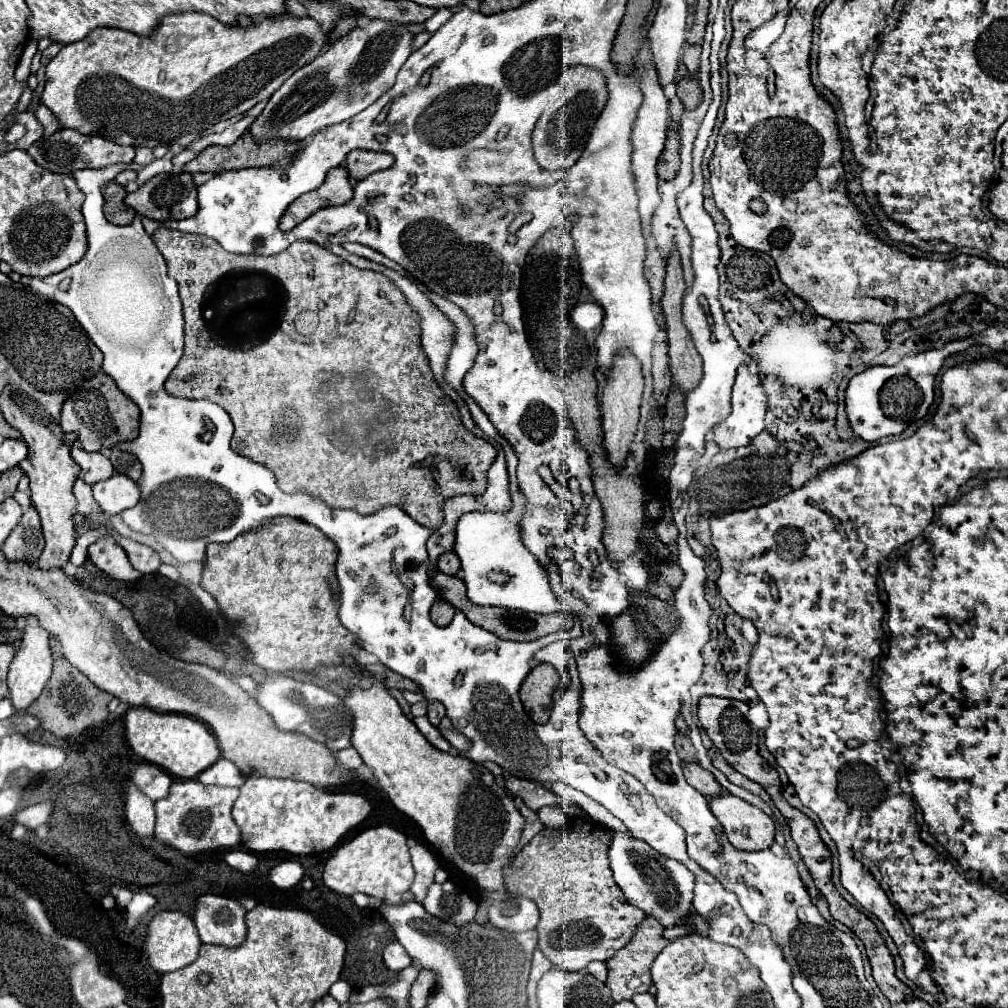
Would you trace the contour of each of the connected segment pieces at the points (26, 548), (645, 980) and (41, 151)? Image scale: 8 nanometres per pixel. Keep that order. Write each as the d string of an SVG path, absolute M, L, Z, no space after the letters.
M30 507L22 515L14 533L10 533L10 537L2 545L2 553L6 555L8 561L36 563L42 549L44 549L44 537L40 529L40 515L34 507Z
M646 917L642 921L642 925L638 927L634 939L624 949L620 949L610 961L606 961L606 965L608 965L606 985L612 991L614 1001L628 1001L628 999L632 999L632 995L648 991L648 987L652 985L652 975L650 975L652 961L668 945L668 941L662 937L662 931L664 929L658 923L654 923L654 917Z
M58 129L50 137L42 137L38 143L32 143L26 151L38 165L54 173L74 173L78 169L102 169L114 163L130 163L136 153L134 147L122 147L98 135L82 135L74 129Z

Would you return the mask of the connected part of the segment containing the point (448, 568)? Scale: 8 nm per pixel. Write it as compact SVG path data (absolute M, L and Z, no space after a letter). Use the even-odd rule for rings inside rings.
M448 551L446 555L442 555L442 559L438 559L438 571L446 573L446 575L458 575L460 559L456 557L454 551Z

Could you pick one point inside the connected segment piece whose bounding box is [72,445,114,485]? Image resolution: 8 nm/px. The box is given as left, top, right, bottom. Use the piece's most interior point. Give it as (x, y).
(95, 467)

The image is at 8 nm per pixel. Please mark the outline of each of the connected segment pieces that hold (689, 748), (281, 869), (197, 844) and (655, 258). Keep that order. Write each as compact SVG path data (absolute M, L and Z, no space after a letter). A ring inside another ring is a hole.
M676 735L676 749L678 749L678 755L684 763L694 763L696 761L696 749L694 749L694 745L688 737Z
M284 861L284 863L276 865L276 867L272 867L270 879L278 889L290 889L296 883L296 879L294 879L296 873L294 871L296 871L296 863L294 861Z
M182 779L180 783L172 783L168 797L154 803L156 807L154 837L186 857L236 847L240 843L240 829L230 815L236 799L238 789L234 787L206 787L196 779L188 781Z
M648 249L646 279L648 279L650 287L652 287L654 305L660 305L660 301L664 297L664 273L666 273L666 259L658 251Z

